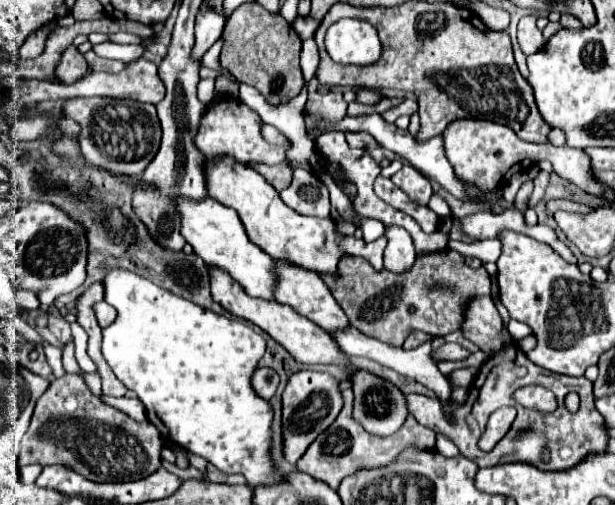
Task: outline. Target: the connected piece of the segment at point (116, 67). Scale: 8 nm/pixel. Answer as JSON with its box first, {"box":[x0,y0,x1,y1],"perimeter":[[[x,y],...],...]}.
{"box":[85,52,127,72],"perimeter":[[[87,52],[85,58],[87,58],[89,64],[93,64],[93,70],[97,70],[97,72],[123,72],[123,68],[127,68],[123,62],[103,60],[103,58],[99,58],[99,56],[93,56],[93,58],[91,58],[91,52]]]}

